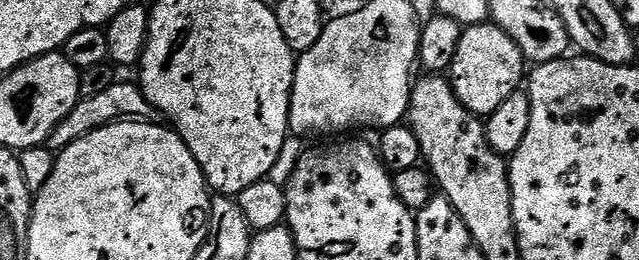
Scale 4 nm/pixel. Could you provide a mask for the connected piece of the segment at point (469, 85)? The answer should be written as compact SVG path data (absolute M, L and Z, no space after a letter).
M492 24L467 26L461 31L459 48L455 60L450 64L447 77L453 83L455 96L471 113L487 116L517 90L522 89L527 74L527 63L523 52L507 36L507 32Z

